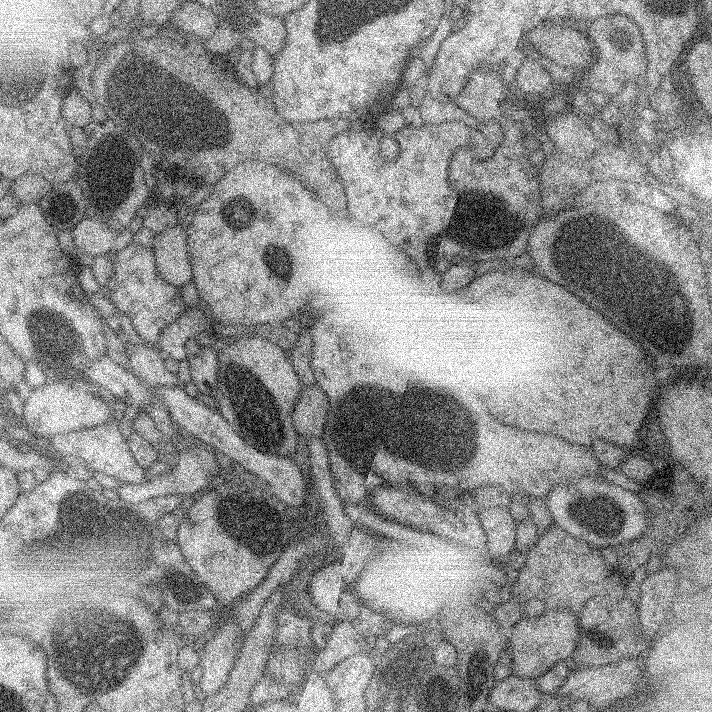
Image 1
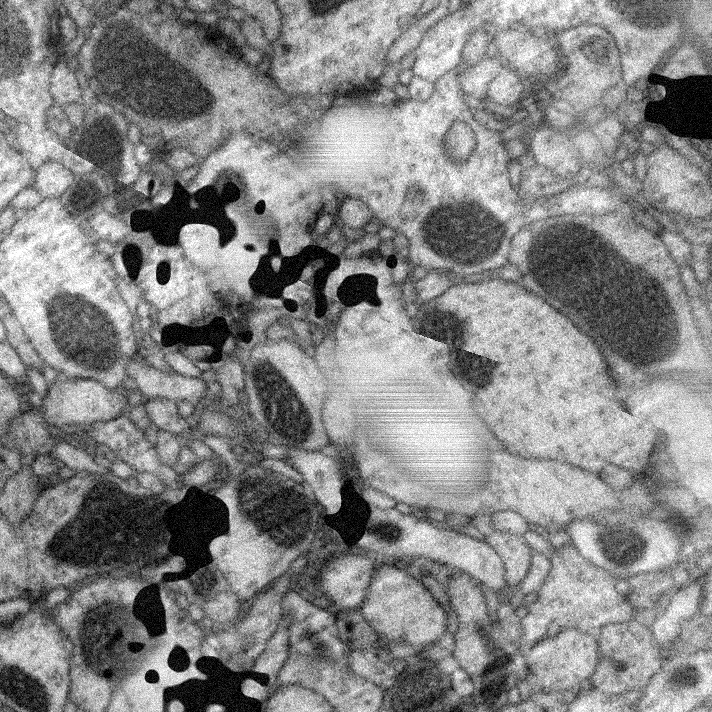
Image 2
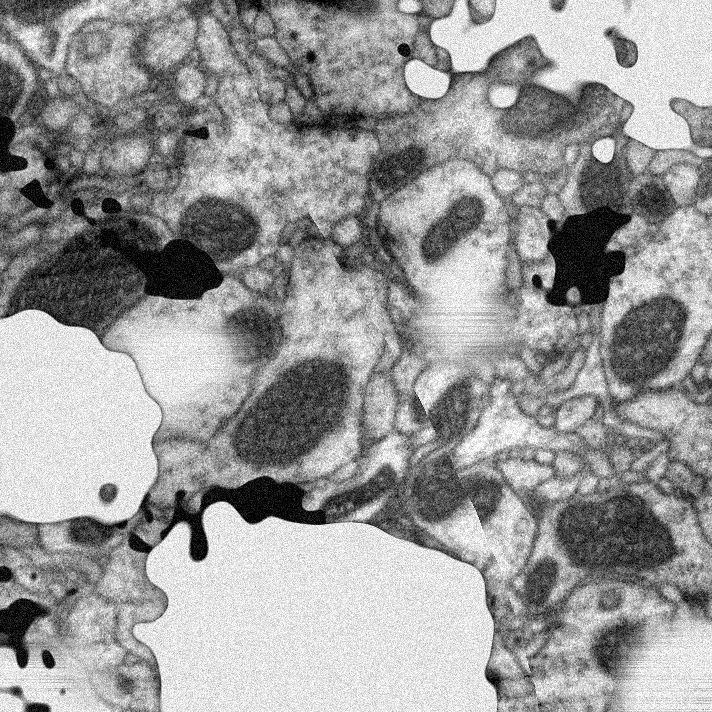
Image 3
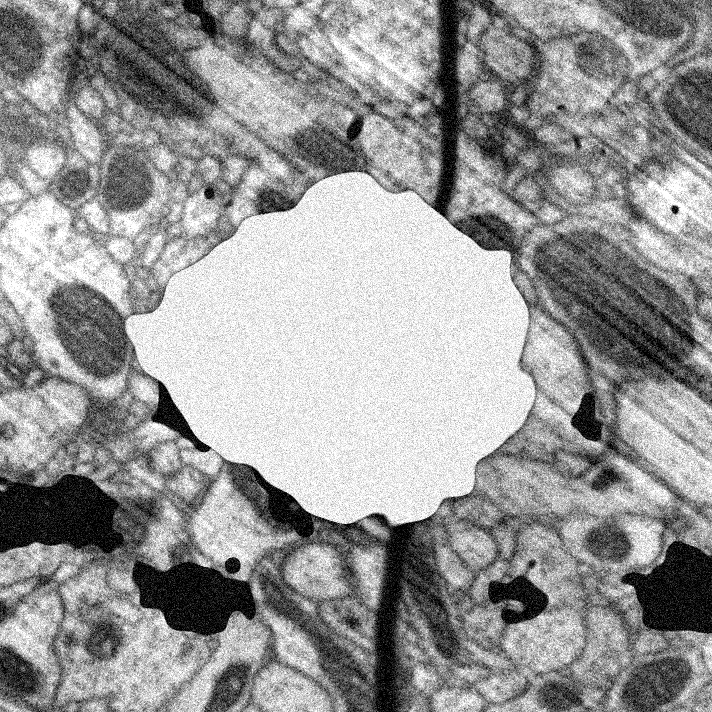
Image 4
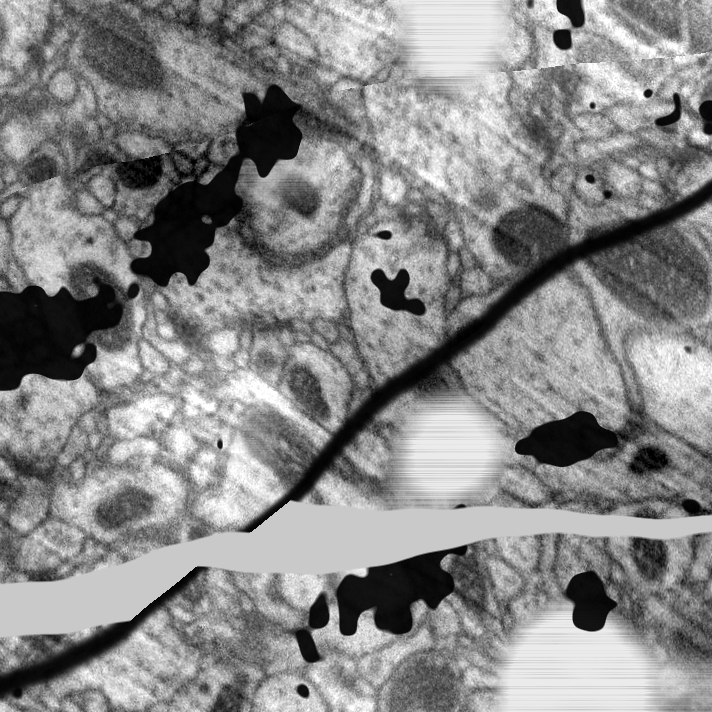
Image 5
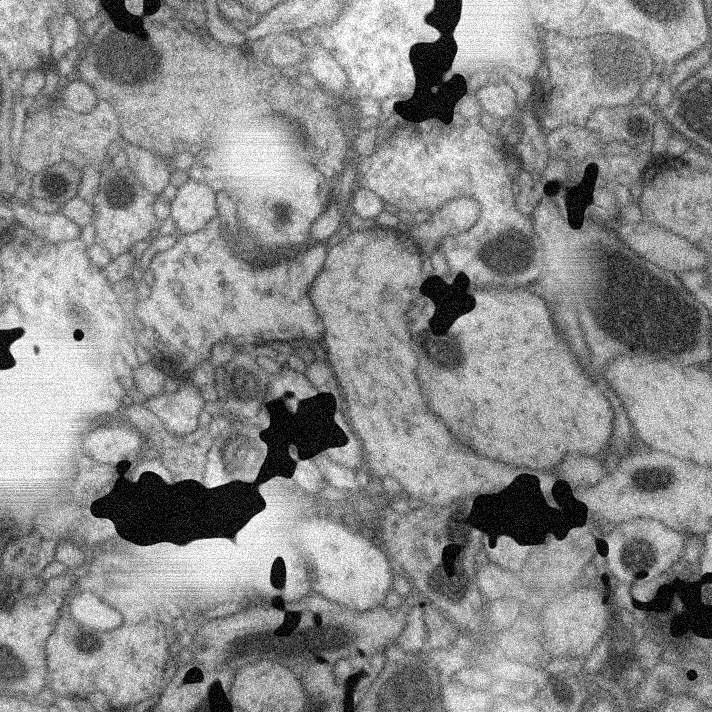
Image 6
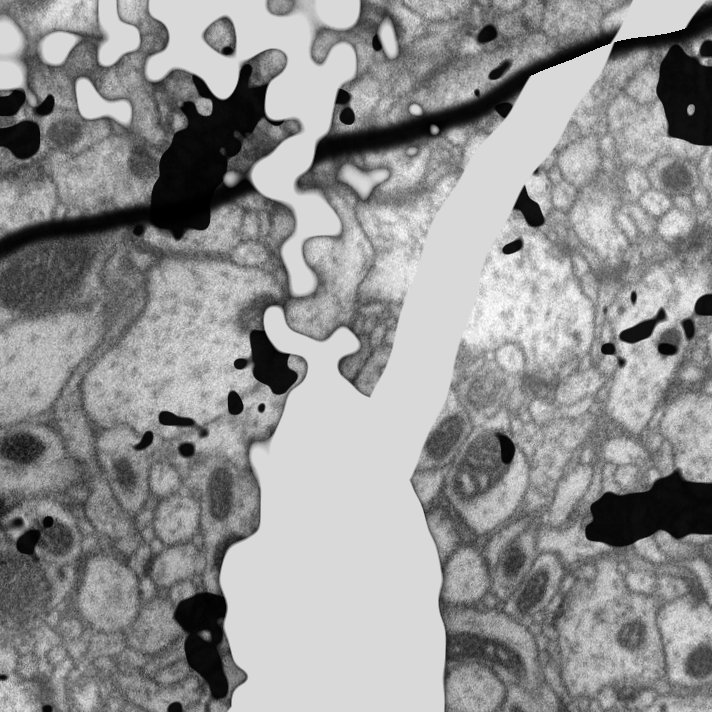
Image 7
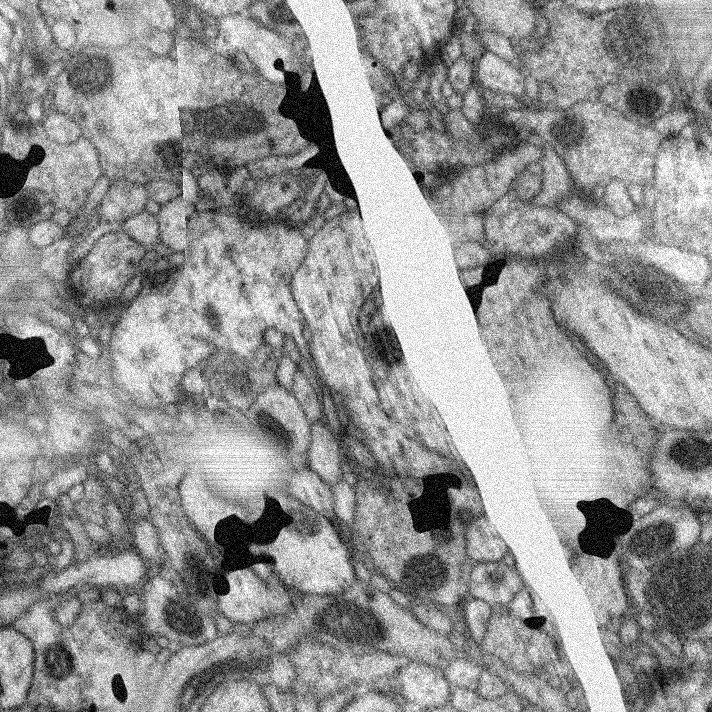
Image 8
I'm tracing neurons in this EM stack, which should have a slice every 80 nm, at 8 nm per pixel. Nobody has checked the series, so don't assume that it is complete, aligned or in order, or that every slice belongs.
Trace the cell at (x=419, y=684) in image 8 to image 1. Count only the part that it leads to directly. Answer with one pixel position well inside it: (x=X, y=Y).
(x=518, y=694)

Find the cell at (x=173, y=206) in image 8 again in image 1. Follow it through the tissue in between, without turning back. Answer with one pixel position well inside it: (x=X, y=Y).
(x=171, y=251)

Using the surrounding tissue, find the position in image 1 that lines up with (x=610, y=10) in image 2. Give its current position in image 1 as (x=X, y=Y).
(x=634, y=1)

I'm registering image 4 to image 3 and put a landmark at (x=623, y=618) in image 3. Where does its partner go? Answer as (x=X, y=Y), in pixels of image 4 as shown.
(x=107, y=605)

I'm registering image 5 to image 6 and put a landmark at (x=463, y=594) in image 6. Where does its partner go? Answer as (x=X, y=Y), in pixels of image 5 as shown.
(x=479, y=594)

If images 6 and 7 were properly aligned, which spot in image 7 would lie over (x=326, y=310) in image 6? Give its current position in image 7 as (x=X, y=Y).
(x=358, y=274)

